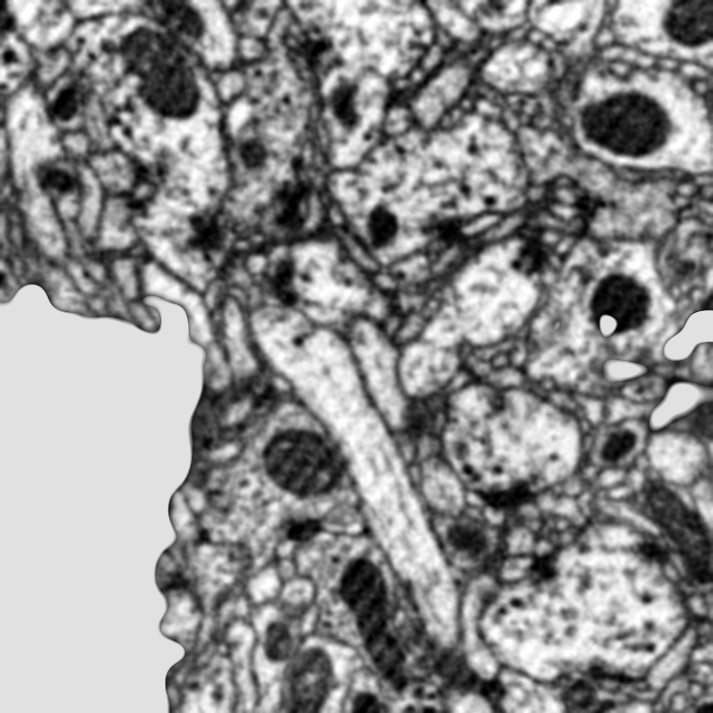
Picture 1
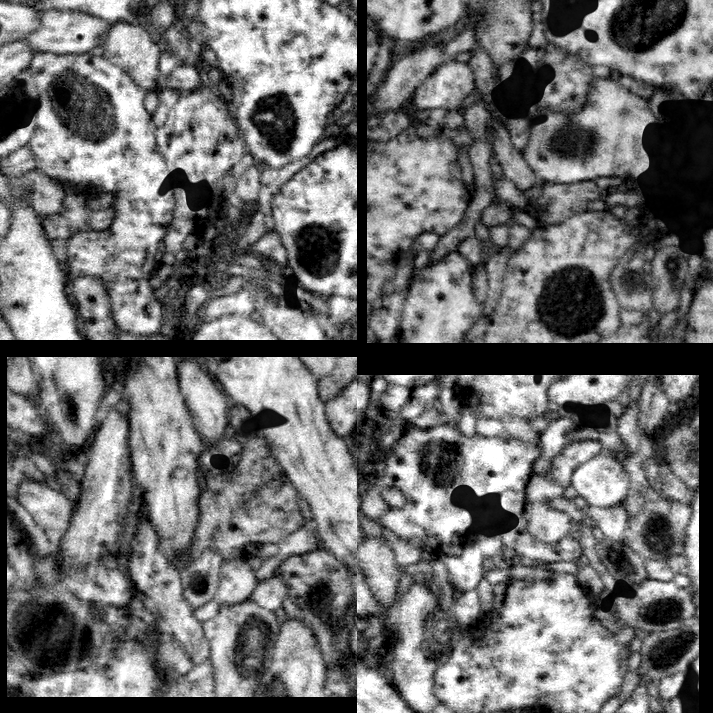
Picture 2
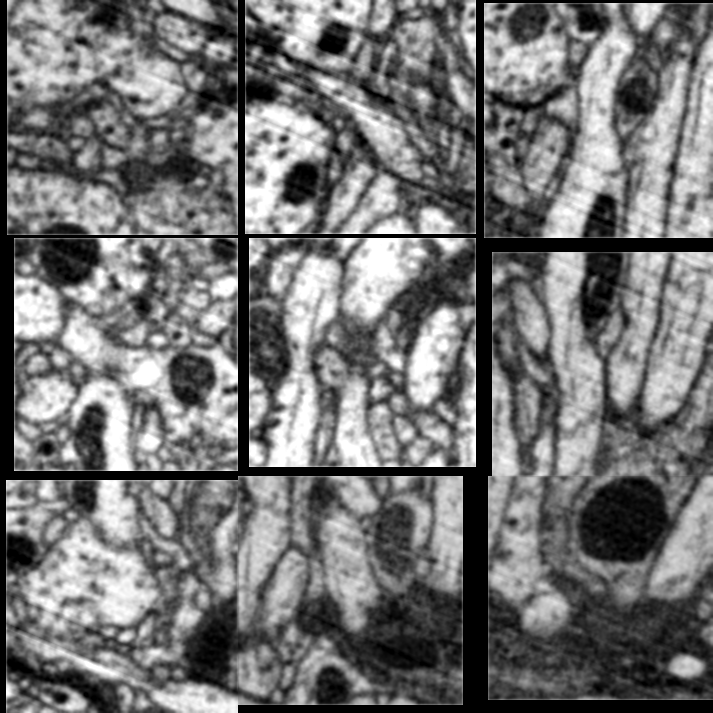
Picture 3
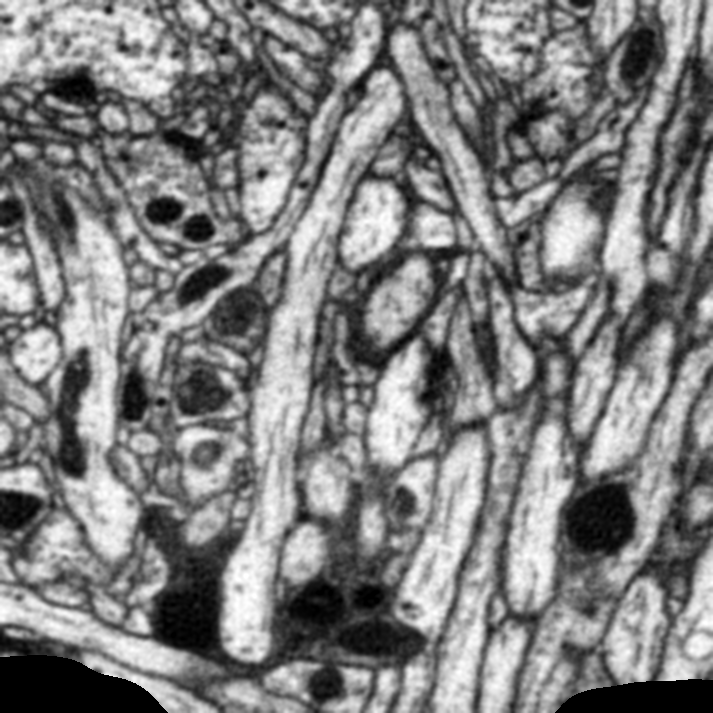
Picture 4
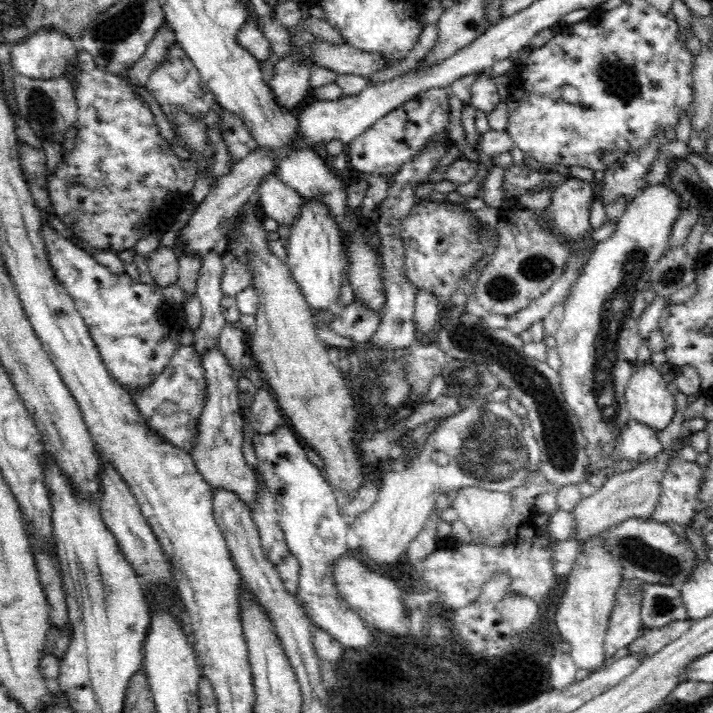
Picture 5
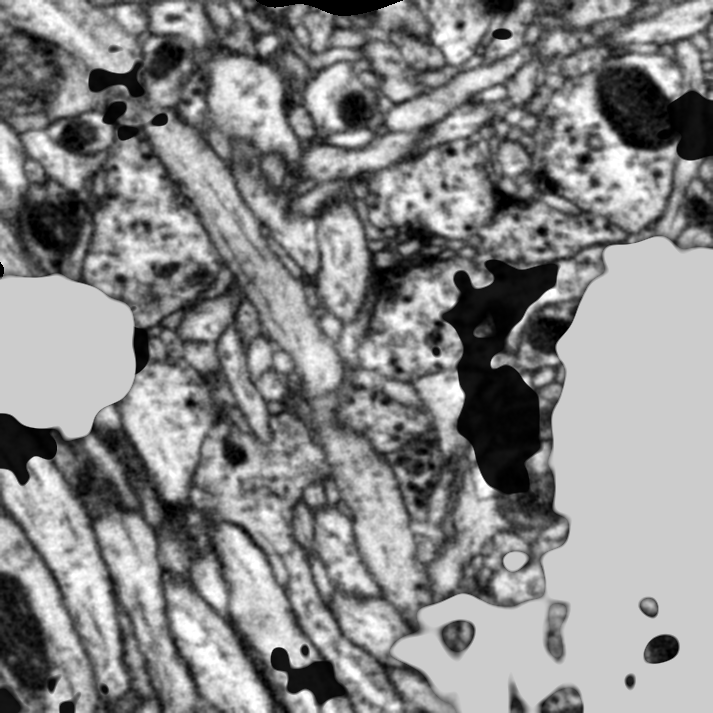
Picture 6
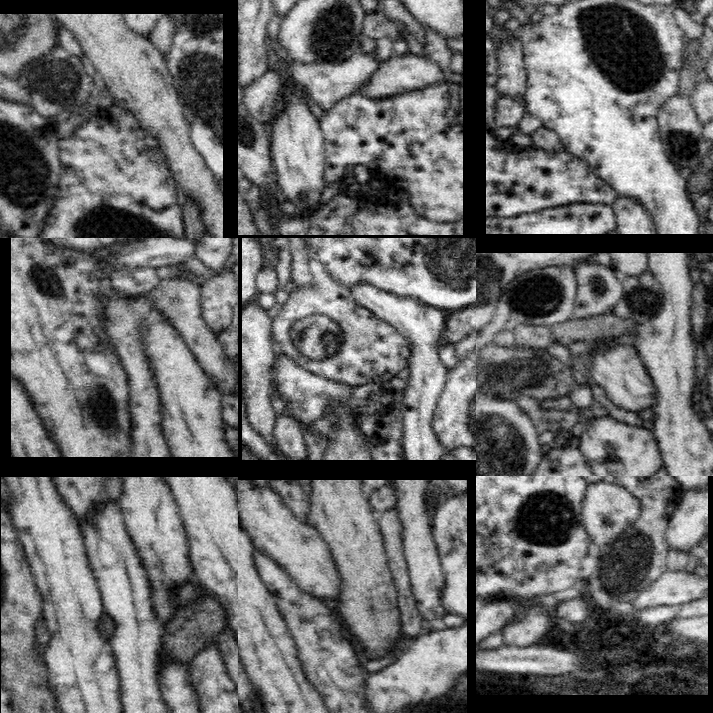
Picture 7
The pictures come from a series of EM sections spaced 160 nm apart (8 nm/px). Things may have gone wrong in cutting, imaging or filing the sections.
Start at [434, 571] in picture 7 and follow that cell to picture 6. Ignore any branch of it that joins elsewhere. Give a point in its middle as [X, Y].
[447, 394]

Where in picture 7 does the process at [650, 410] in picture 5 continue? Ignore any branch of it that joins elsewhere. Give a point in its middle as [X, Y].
[619, 370]

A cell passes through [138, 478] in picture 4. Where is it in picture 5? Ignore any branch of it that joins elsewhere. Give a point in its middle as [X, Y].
[636, 494]

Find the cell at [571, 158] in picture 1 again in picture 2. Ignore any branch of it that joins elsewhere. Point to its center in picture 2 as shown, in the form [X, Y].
[557, 202]

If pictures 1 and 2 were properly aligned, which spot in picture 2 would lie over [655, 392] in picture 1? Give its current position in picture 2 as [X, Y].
[583, 432]

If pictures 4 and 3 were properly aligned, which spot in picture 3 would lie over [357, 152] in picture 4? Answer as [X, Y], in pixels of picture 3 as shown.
[359, 168]

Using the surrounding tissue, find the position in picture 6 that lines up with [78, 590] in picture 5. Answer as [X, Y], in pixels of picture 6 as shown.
[125, 661]

